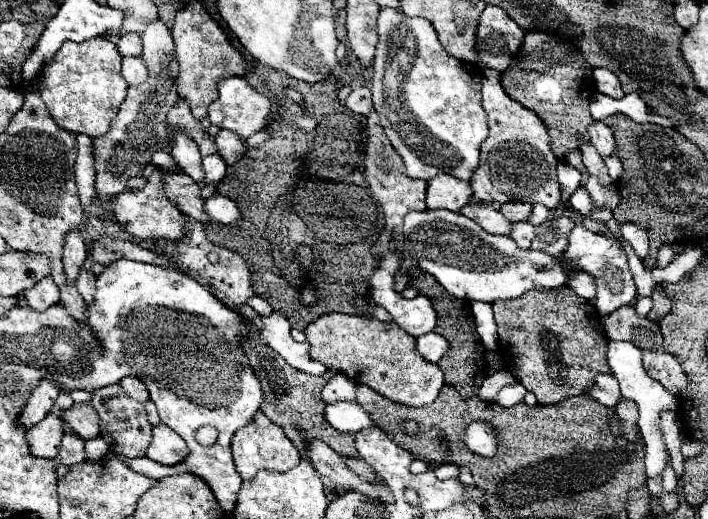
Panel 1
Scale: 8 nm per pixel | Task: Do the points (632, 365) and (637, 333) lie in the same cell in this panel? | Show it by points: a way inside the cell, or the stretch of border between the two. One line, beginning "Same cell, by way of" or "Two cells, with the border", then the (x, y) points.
Two cells, with the border (608, 340), (624, 341), (638, 347), (642, 351), (643, 365), (647, 373), (655, 381), (661, 383), (665, 389), (668, 389), (671, 395), (678, 396)

